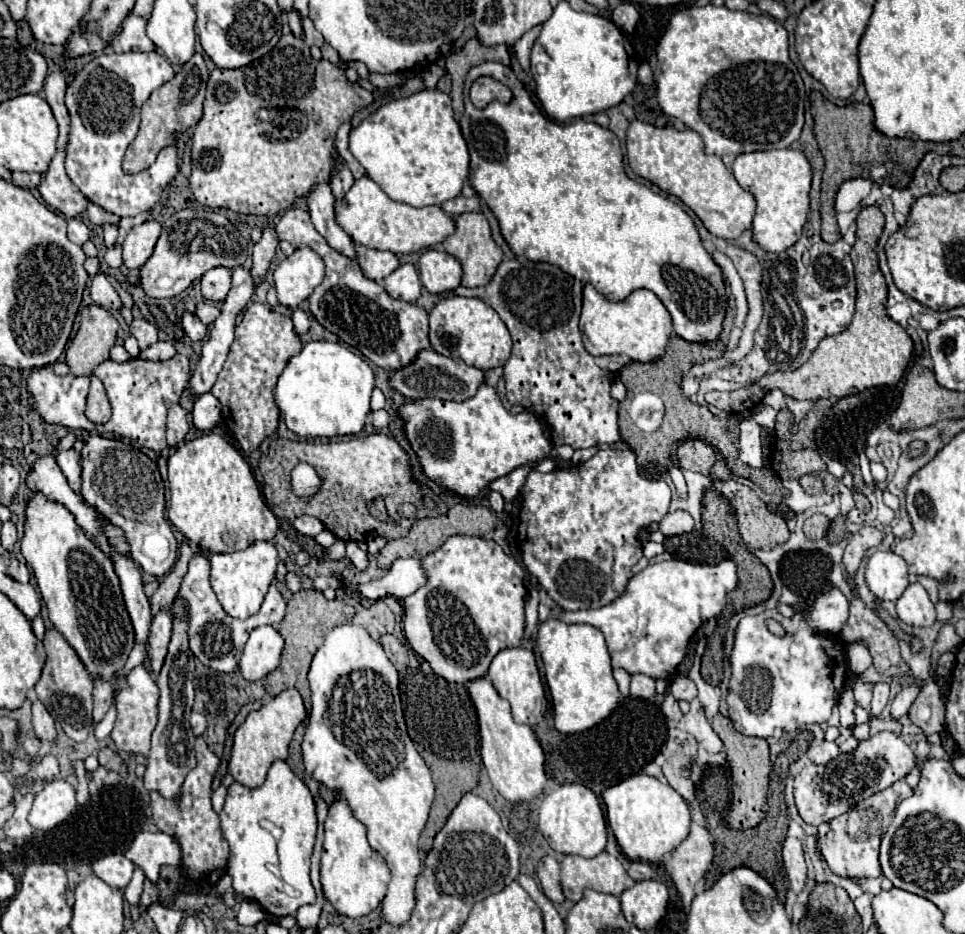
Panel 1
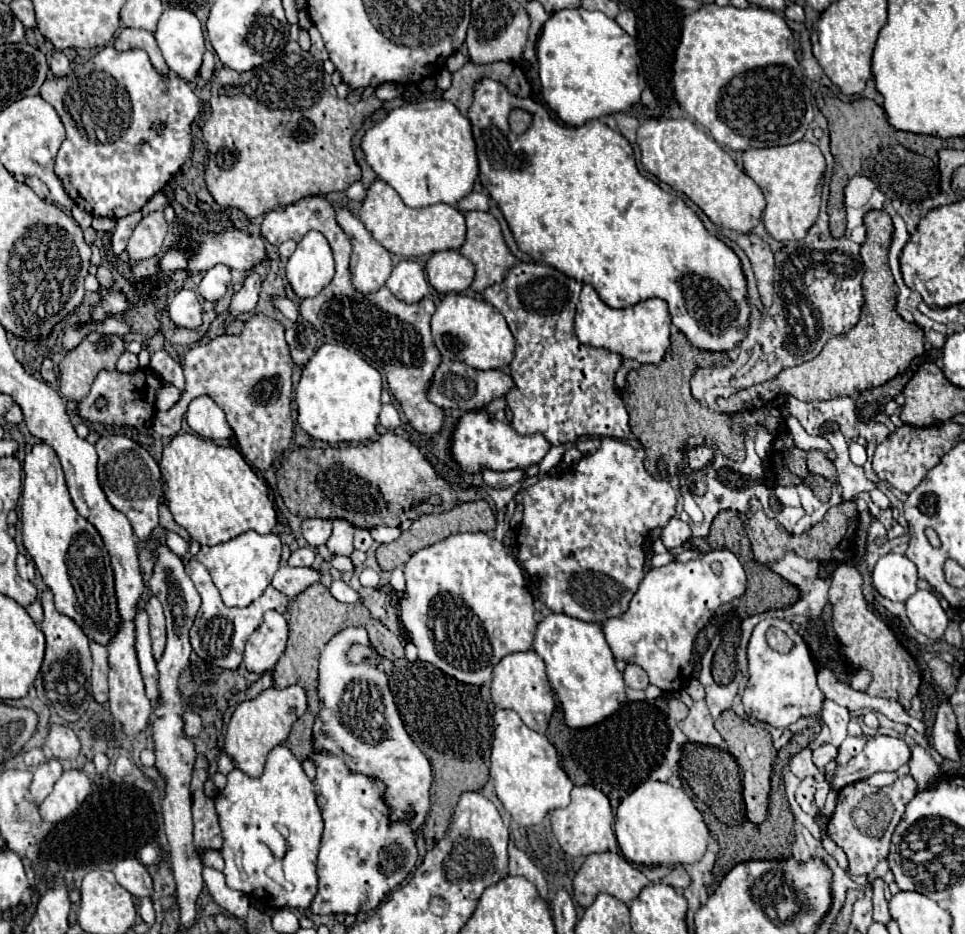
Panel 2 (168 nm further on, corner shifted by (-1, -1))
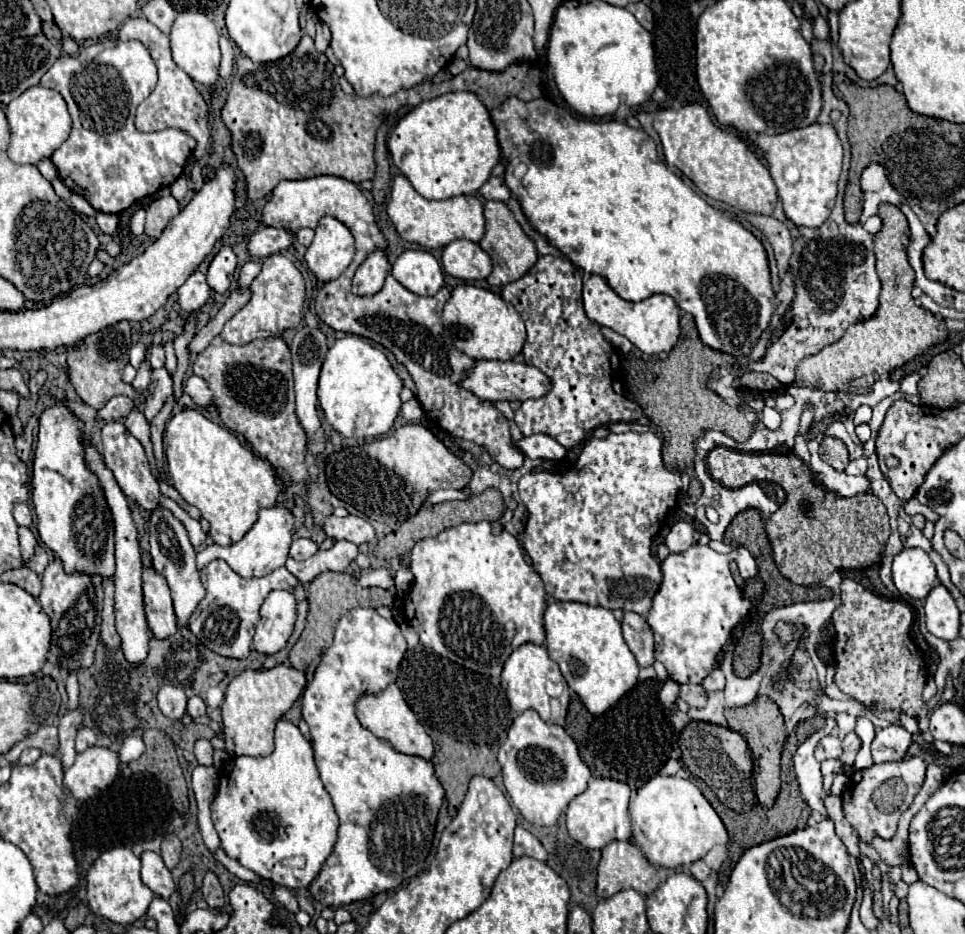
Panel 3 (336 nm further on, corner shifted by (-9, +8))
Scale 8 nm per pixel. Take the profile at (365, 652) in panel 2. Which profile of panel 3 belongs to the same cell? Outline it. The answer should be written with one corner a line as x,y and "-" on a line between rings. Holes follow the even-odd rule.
353,608
337,622
335,640
325,652
313,682
303,692
303,720
309,724
313,736
315,764
339,816
339,834
333,852
309,886
311,896
325,906
367,900
379,892
401,886
423,870
425,858
431,852
437,812
443,802
443,786
433,774
433,764
423,758
395,752
389,742
375,738
369,730
361,728
355,718
355,700
363,692
377,694
393,682
405,650
407,642
393,620
381,618
373,608

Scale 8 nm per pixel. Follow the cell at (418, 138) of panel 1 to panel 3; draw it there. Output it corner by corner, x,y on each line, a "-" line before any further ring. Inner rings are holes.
449,92
411,108
391,130
387,150
401,174
429,200
477,192
499,162
489,110
471,92

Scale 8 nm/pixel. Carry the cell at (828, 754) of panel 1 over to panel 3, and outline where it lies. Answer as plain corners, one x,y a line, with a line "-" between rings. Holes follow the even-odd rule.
825,736
815,749
815,758
821,762
841,756
841,740
837,736

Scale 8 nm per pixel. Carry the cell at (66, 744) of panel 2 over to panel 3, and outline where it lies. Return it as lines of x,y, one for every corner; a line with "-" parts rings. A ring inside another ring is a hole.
81,726
79,728
79,732
77,732
77,738
75,738
75,744
77,744
77,752
83,752
83,750
87,750
87,748
91,748
91,746
95,746
95,732
91,730
91,728
85,728
85,726

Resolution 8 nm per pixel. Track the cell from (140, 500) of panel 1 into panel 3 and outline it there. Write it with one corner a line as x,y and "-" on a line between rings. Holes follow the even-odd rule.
107,422
107,424
103,426
101,440
103,440
103,456
105,456
105,462
107,462
107,466
111,468
117,484
119,484
121,490
123,490
123,494
125,494
131,502
135,502
137,506
141,506
141,508
147,510
147,512
155,512
157,508
167,508
167,510
171,510
173,516
187,528
187,534
189,534
191,544
193,544
195,548
197,548
199,544
203,544
205,538
207,538
207,534
201,530
199,520
193,520
193,518
191,518
187,512
183,512
173,500
169,500
167,496
161,494
159,484
157,484
155,476
151,474
149,460
147,460
147,454
145,454
145,450
143,450
141,442
139,442
135,436
129,434
129,430
123,426
123,422

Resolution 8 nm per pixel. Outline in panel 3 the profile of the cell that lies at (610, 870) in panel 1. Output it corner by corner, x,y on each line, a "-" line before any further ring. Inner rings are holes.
609,842
601,850
597,868
597,896
609,898
619,890
633,888
641,896
659,886
657,868
631,842

